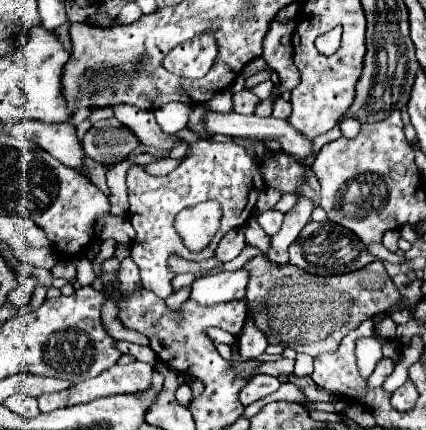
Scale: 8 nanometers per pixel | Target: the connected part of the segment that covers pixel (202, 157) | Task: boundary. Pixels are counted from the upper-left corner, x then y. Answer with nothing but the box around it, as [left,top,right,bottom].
[127,140,263,298]

